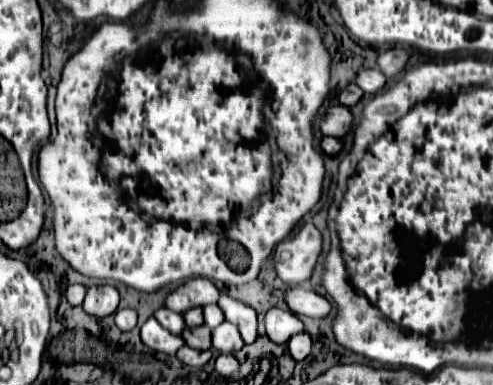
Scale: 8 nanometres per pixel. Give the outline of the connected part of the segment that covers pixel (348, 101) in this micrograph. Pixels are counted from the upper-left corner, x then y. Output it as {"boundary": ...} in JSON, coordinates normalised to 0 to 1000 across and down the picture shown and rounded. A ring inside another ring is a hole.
{"boundary":[[[710,216],[702,231],[690,236],[690,247],[686,247],[686,268],[690,268],[690,273],[702,273],[702,278],[714,278],[718,268],[730,262],[734,247],[738,247],[738,242],[730,236],[730,226],[722,226],[718,216]]]}

